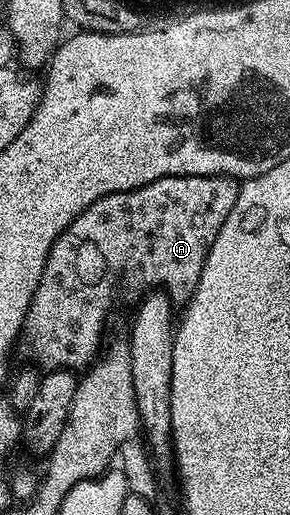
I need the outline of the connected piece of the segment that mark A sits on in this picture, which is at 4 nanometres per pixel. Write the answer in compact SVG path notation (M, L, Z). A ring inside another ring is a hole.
M165 176L130 192L113 192L92 202L92 206L84 209L56 238L28 306L24 344L26 340L34 355L33 363L46 370L89 368L103 347L106 315L121 280L130 288L161 290L174 302L189 300L200 282L208 250L212 250L216 234L220 234L224 218L228 218L232 206L236 206L239 187L239 181L229 176Z

